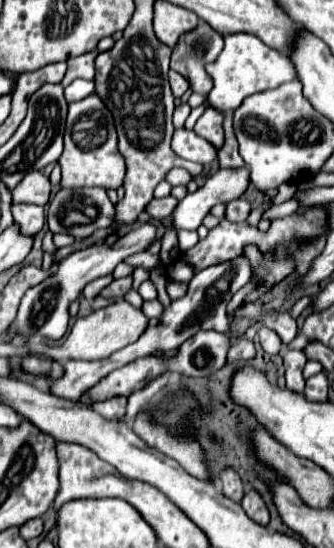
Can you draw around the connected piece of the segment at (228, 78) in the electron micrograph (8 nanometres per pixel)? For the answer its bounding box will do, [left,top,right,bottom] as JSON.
[207,33,297,111]

